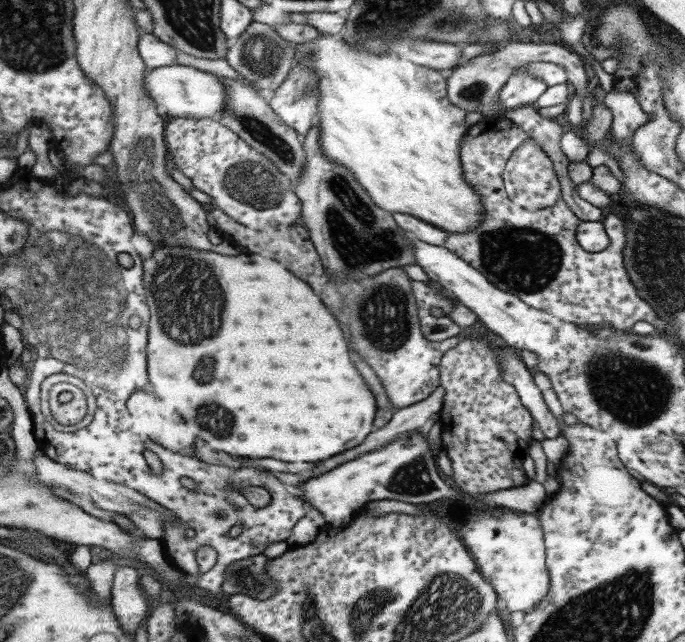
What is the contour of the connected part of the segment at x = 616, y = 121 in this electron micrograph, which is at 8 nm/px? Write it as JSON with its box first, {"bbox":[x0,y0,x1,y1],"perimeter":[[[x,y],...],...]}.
{"bbox":[604,87,649,145],"perimeter":[[[614,87],[607,92],[604,103],[612,113],[609,127],[611,138],[622,145],[628,145],[635,130],[644,124],[649,116],[642,110],[632,91],[620,92]]]}

